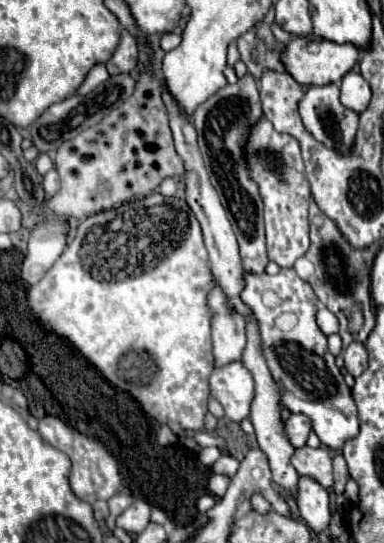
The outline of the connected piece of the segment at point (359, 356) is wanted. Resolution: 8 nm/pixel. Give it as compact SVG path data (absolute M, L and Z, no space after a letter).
M354 341L344 351L344 365L350 375L358 377L368 367L368 351L362 341Z

